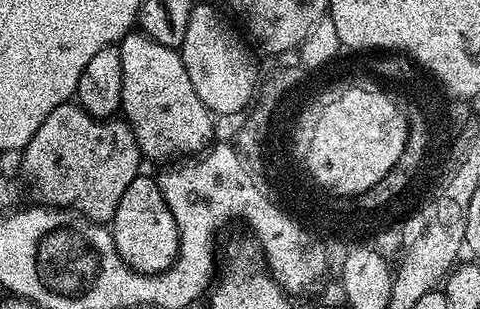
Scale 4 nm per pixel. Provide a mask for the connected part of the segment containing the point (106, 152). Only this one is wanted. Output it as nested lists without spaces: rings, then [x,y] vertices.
[[[77,103],[56,107],[40,123],[40,131],[36,131],[21,157],[22,169],[30,176],[38,196],[35,198],[41,204],[74,209],[88,219],[103,223],[113,221],[128,183],[140,175],[138,168],[144,160],[142,146],[125,120],[93,117]]]

